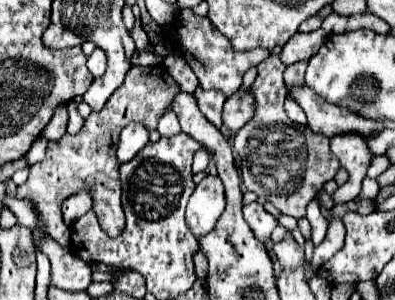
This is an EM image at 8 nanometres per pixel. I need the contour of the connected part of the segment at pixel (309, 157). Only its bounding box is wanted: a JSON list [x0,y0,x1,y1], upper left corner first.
[234,53,340,219]

